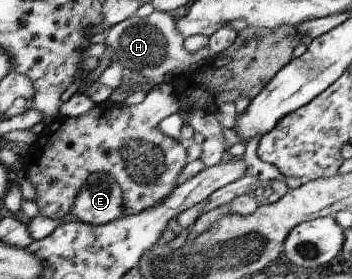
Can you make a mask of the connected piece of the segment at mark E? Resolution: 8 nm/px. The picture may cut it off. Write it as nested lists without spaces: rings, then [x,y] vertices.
[[[92,172],[84,180],[84,186],[80,186],[80,194],[76,194],[76,200],[72,202],[70,211],[66,216],[78,222],[100,226],[121,218],[124,215],[122,208],[122,196],[116,180],[110,174],[104,172]]]

